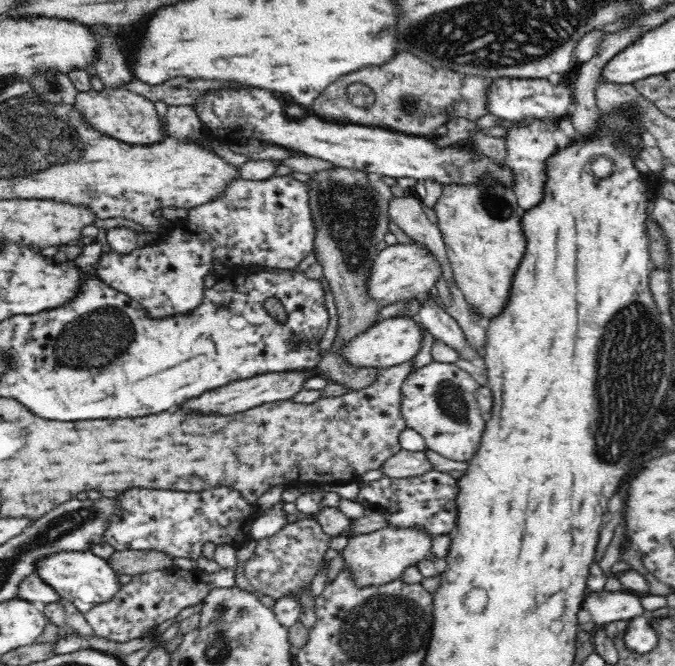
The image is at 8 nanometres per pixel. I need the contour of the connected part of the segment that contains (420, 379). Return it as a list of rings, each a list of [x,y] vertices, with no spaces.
[[[453,362],[422,366],[403,383],[401,416],[407,428],[424,437],[426,448],[456,462],[469,462],[478,450],[487,421],[475,401],[478,388],[478,382]]]

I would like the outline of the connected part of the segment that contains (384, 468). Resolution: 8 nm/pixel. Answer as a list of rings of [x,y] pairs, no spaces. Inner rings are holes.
[[[400,449],[400,452],[391,456],[380,466],[383,476],[388,478],[408,478],[420,476],[424,472],[430,471],[430,461],[424,451],[410,452],[410,450]]]

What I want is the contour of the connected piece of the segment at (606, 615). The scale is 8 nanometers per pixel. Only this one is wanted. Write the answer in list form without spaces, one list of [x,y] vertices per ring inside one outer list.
[[[627,589],[618,592],[588,591],[581,608],[591,617],[592,625],[603,627],[617,620],[629,620],[648,615],[640,604],[640,595]]]

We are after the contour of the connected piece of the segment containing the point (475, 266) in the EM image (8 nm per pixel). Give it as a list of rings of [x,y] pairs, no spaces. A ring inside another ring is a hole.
[[[480,176],[476,184],[444,184],[440,198],[433,204],[437,215],[436,227],[442,233],[447,258],[453,270],[453,278],[464,298],[473,310],[482,316],[482,322],[498,316],[504,310],[504,304],[510,294],[512,276],[524,256],[526,241],[520,218],[525,210],[518,206],[518,199],[510,188],[500,188],[499,182],[491,176]]]

